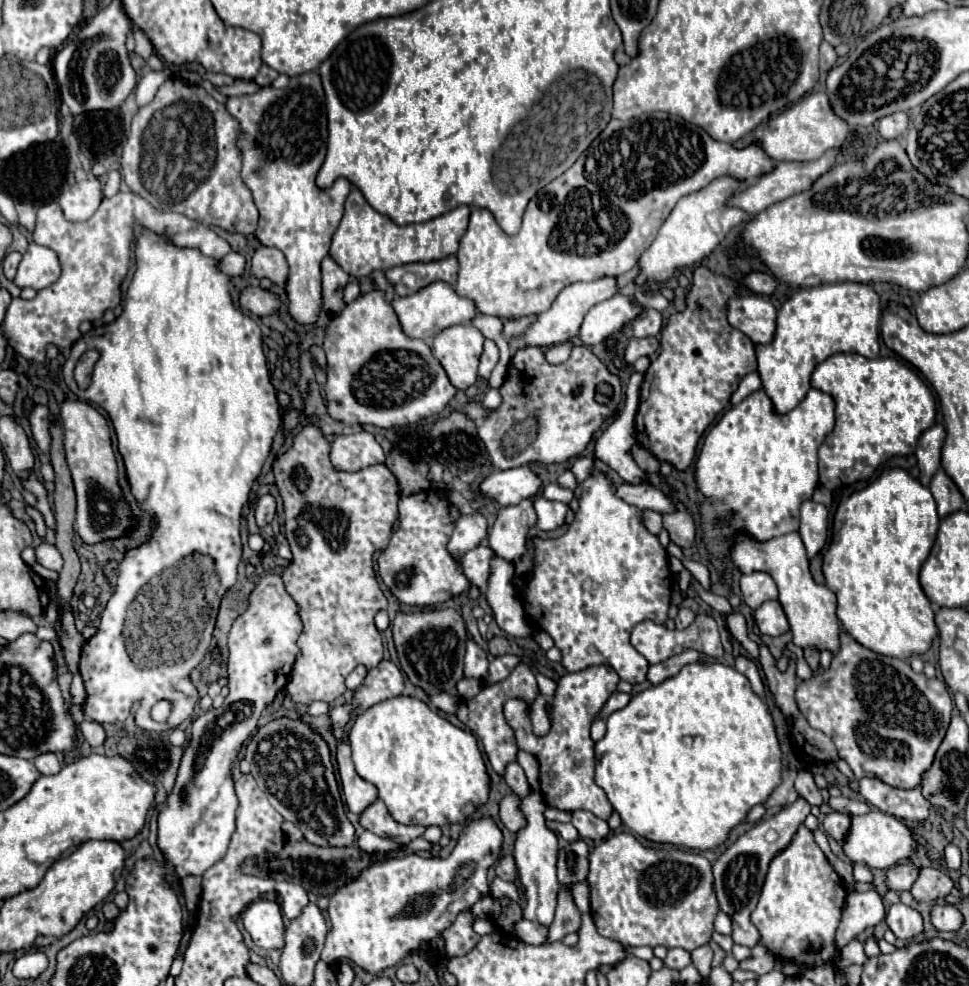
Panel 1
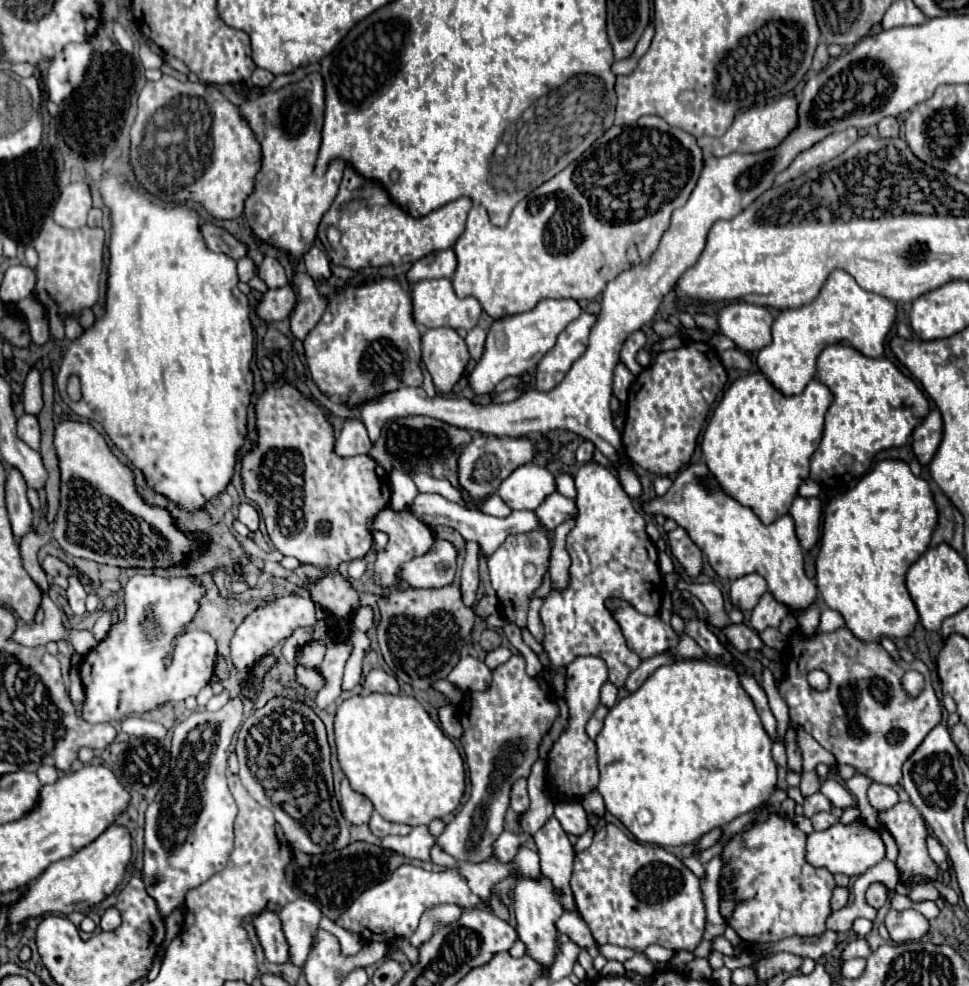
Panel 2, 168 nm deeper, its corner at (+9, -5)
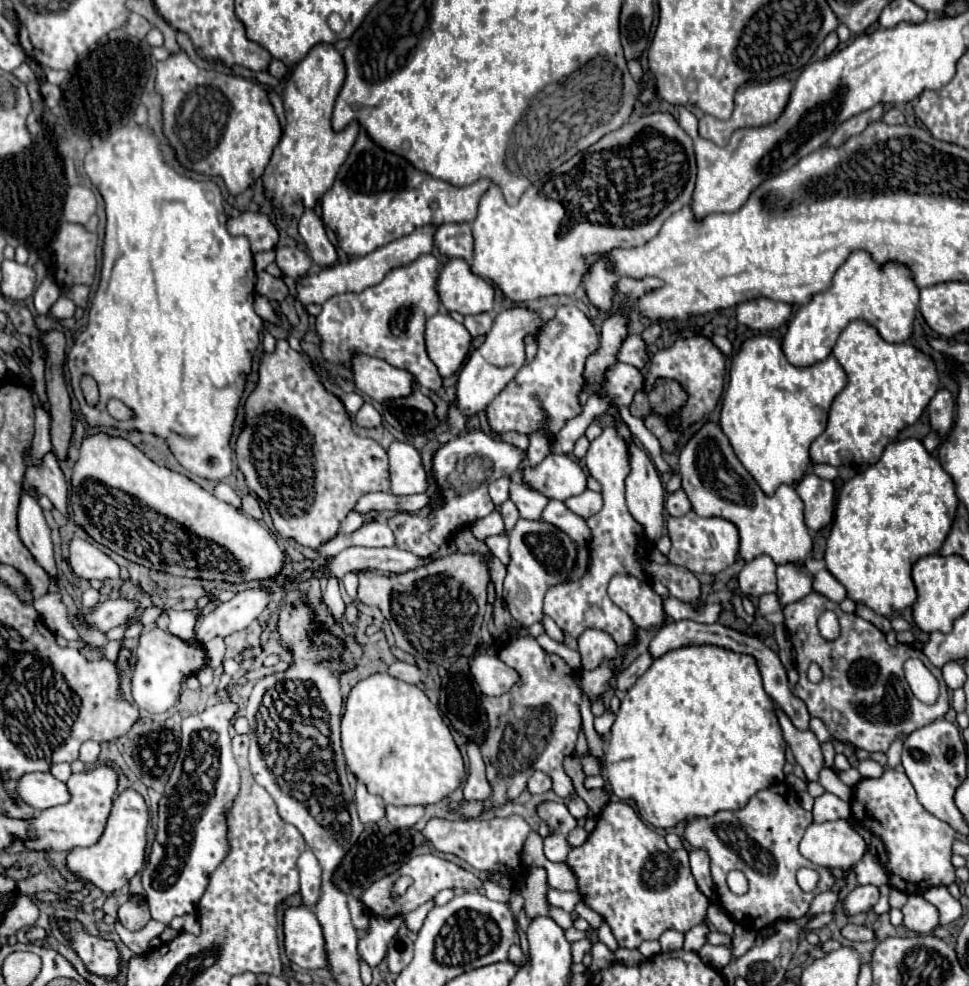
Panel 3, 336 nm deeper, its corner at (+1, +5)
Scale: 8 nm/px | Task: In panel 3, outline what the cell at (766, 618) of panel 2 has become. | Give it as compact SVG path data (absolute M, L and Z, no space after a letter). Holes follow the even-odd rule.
M782 563L776 569L778 577L778 599L782 605L794 603L812 591L814 577L808 573L806 565Z

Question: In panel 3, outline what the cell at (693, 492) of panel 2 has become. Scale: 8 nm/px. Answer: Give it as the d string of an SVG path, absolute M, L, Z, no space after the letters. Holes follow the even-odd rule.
M706 421L682 447L680 459L678 459L678 471L682 477L682 487L692 503L692 509L702 517L722 517L732 521L740 531L740 557L744 561L752 561L760 555L770 555L776 563L804 563L806 557L812 551L812 537L808 535L808 529L804 525L804 513L802 513L802 501L798 501L798 493L794 493L794 487L780 485L774 495L762 493L760 485L754 481L754 477L744 469L744 465L734 455L734 449L728 441L728 437L722 433L720 425L714 421Z

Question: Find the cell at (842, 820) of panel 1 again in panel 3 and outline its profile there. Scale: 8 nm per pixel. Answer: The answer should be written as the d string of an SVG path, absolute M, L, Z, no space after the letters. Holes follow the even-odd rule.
M822 793L820 797L814 799L814 823L824 823L824 821L834 821L834 819L848 819L850 817L850 803L842 801L834 793Z

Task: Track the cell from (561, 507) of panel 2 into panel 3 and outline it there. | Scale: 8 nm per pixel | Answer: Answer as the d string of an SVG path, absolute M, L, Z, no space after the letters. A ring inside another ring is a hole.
M584 491L582 495L576 495L576 497L570 497L564 501L566 507L574 513L578 513L580 517L588 519L592 517L594 513L598 513L602 509L602 495L600 493L594 493L594 491Z

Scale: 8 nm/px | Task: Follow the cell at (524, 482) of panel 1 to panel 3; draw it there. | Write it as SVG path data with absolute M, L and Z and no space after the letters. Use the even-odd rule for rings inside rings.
M550 453L538 467L526 467L524 481L550 499L568 499L586 491L586 473L568 455Z

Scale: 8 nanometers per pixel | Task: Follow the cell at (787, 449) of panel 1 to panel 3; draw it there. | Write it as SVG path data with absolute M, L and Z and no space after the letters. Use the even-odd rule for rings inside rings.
M772 335L744 339L740 351L732 357L720 425L736 457L766 495L772 495L782 483L794 485L804 477L810 465L810 443L826 429L832 399L846 383L846 371L834 355L810 367L794 367L786 361L780 339Z

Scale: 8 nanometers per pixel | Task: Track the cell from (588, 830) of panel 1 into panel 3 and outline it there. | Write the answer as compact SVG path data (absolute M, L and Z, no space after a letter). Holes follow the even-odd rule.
M576 795L576 797L572 797L572 799L566 803L566 807L568 807L568 811L570 811L576 819L586 817L586 813L588 813L588 805L586 805L586 803L584 803L584 799L580 799L578 795Z

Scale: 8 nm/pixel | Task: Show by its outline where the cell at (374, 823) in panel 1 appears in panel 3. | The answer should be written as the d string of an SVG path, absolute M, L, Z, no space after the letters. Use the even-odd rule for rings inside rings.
M388 805L386 807L386 819L400 829L410 829L414 827L424 815L424 807L422 805L412 805L412 807L394 807Z

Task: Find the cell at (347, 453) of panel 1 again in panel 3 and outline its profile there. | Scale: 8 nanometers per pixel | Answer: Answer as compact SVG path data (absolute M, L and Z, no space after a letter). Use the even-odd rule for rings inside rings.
M364 403L360 407L360 411L356 413L356 425L358 427L370 429L370 427L378 427L380 423L382 423L382 417L380 417L380 413L370 403Z

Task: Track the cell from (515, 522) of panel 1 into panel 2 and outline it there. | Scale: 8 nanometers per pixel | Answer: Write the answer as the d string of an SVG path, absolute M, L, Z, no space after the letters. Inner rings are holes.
M530 531L530 533L518 533L510 535L488 559L488 571L492 587L496 589L496 595L500 599L500 611L506 619L514 621L518 627L526 625L526 611L528 611L528 597L540 587L542 577L546 573L550 557L548 547L548 535L544 531Z

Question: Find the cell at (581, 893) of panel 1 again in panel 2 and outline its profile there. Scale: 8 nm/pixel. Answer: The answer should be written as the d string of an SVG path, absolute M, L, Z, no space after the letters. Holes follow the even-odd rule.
M550 817L544 827L534 835L540 853L540 867L546 877L550 877L556 893L558 903L564 911L576 911L574 907L574 893L570 891L570 873L574 861L574 849L558 823L558 819Z

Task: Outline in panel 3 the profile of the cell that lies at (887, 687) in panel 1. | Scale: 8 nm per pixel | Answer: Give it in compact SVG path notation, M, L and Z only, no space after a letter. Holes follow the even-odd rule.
M816 591L800 601L784 605L784 617L788 637L796 651L796 671L800 675L800 681L794 687L794 695L806 703L812 717L820 717L824 721L836 741L852 743L856 749L864 749L868 753L886 751L898 733L912 733L914 729L920 729L946 715L950 697L948 687L942 679L942 671L934 667L928 657L914 645L888 645L884 633L878 631L872 623L856 615L846 615L834 601ZM826 609L838 613L840 625L844 629L840 639L834 643L822 639L816 627L820 613ZM910 657L920 659L938 679L940 697L936 705L924 705L912 695L910 685L904 677L904 661ZM810 663L820 665L824 673L820 683L808 681L806 671Z

